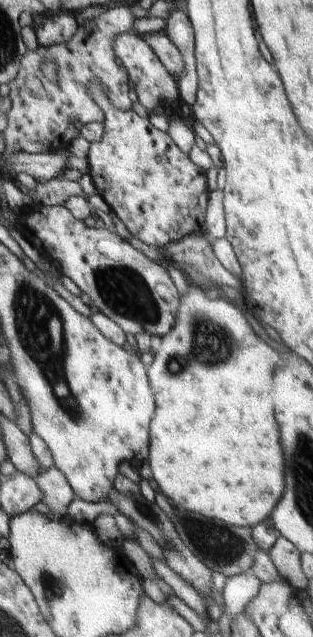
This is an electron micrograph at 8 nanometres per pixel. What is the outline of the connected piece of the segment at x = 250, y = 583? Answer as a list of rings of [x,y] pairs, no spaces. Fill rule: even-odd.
[[[252,570],[225,576],[223,590],[220,595],[225,605],[224,617],[240,614],[246,604],[257,594],[261,582],[254,576]]]

